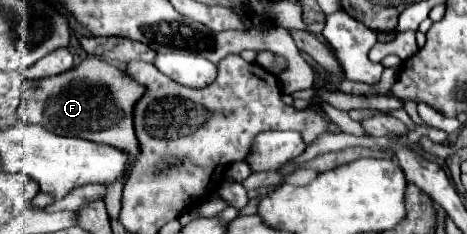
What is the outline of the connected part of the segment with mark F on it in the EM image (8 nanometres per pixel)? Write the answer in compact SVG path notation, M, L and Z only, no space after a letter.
M88 58L68 74L26 82L18 116L24 122L40 124L56 134L74 134L138 154L140 148L132 130L132 102L136 102L140 94L144 94L144 90L140 90L136 82L128 82L124 72L98 58Z

